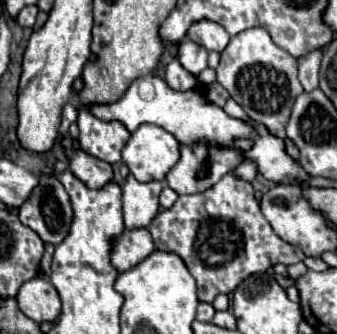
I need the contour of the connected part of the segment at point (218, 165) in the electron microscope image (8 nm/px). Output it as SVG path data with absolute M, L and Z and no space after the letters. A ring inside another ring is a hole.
M203 142L193 144L193 146L181 146L181 158L169 170L165 180L177 194L205 192L217 180L221 180L227 172L235 170L245 160L245 158L241 158L241 150L249 150L249 146L253 146L253 142L237 142L237 146L229 146L229 150L225 150L225 146L209 146L209 144L203 144Z

